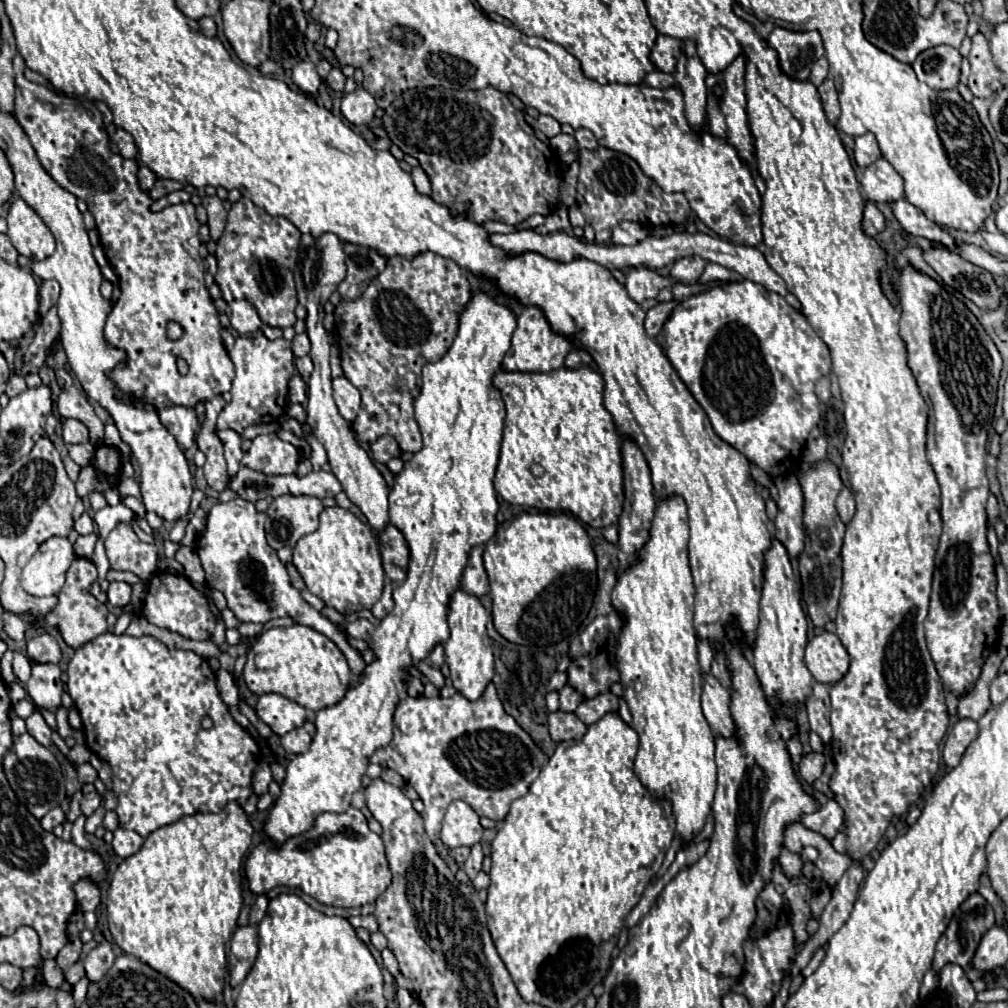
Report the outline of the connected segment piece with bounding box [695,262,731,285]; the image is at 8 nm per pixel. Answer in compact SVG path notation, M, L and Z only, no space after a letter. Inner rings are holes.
M709 262L705 267L705 271L700 276L700 279L696 281L695 285L698 283L707 283L708 281L718 279L718 280L730 280L731 271L718 265L716 263Z

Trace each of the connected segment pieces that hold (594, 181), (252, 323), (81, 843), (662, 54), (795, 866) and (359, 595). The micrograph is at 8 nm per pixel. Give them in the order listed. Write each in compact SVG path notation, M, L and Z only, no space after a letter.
M598 147L596 151L578 151L580 175L576 185L576 203L588 225L596 231L596 243L610 245L612 229L622 221L636 221L648 227L676 225L688 219L688 199L684 193L664 193L654 179L646 177L640 165L618 151Z
M232 301L232 303L228 303L226 315L230 317L232 327L240 335L254 333L254 331L258 331L262 327L262 321L260 321L254 305L248 303L248 301Z
M80 815L74 823L72 823L72 843L76 843L80 849L92 849L92 845L90 845L90 841L86 839L86 831L84 831L84 821L86 821L86 817L84 815Z
M658 35L656 45L650 53L652 63L656 65L656 69L664 71L664 73L672 73L676 69L678 63L678 55L680 55L680 39L668 37L668 35Z
M786 847L780 849L780 857L778 857L778 863L782 867L782 871L792 879L792 877L798 877L800 871L802 871L802 859L798 853L792 853L788 851Z
M338 505L326 507L320 513L320 527L296 543L294 567L302 575L306 589L338 613L346 613L344 605L348 601L354 603L354 611L372 609L382 595L384 569L376 537L370 525Z

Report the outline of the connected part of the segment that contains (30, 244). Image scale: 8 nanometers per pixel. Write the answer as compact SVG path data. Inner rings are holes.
M22 199L14 201L8 211L8 237L16 251L30 261L42 261L54 251L54 237L44 221Z

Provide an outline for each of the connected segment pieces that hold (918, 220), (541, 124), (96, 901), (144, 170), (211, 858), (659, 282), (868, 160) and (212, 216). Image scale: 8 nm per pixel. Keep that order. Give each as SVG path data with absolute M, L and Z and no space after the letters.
M906 199L894 201L892 203L892 213L898 219L898 223L902 225L902 229L908 231L908 233L912 233L912 235L938 241L938 243L942 243L946 247L956 243L940 225L936 225L930 219L926 219L926 215L918 207L914 207L912 203L908 203Z
M540 115L538 117L538 129L546 135L546 137L556 137L560 133L560 123L554 117L548 115Z
M80 879L74 891L76 891L78 907L82 911L94 911L100 905L100 889L96 887L96 883L92 883L92 879Z
M140 165L140 171L138 171L138 179L140 179L140 187L144 189L144 191L148 191L148 189L152 189L154 187L154 183L156 183L156 175L146 167L146 165Z
M228 803L220 813L196 813L190 817L184 817L172 825L160 827L154 833L150 833L142 845L142 849L134 855L130 855L128 859L124 859L116 873L112 875L110 887L108 887L108 897L106 897L106 911L108 911L108 925L110 925L110 933L114 937L114 941L118 943L118 947L124 953L130 953L134 957L138 957L142 963L148 963L152 969L160 971L162 975L166 975L168 979L172 979L174 983L178 983L180 987L184 987L196 1001L200 999L208 999L212 1003L220 1003L222 991L224 991L224 977L226 977L226 943L230 941L230 935L234 933L234 929L238 927L238 913L242 907L242 885L240 885L240 863L244 859L244 855L248 853L248 847L252 843L252 825L248 823L246 813L242 811L242 807L238 807L236 803Z
M630 267L626 271L626 291L628 295L636 301L636 303L642 303L644 299L650 299L650 297L656 297L660 293L660 289L664 287L673 286L676 283L674 278L660 277L654 269L650 267Z
M864 133L864 135L856 137L854 159L856 159L856 163L858 163L860 169L872 165L878 157L880 157L880 147L878 147L878 143L876 143L874 133Z
M204 197L202 199L202 205L206 207L206 211L208 211L208 227L210 227L210 237L214 239L214 241L218 241L220 239L220 235L222 235L222 231L224 231L224 227L226 227L226 209L224 209L224 205L222 205L222 201L218 199L218 197Z

